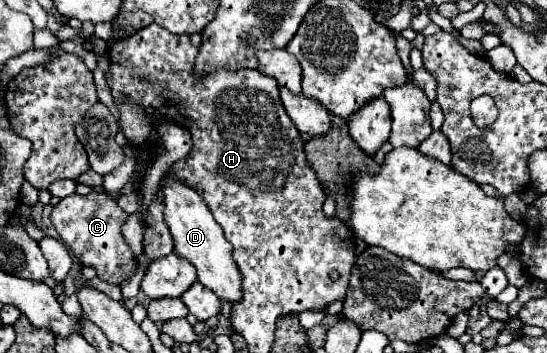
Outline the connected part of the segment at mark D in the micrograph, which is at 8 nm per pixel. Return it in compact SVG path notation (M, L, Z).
M175 178L163 180L163 194L165 194L165 222L169 224L171 236L175 240L175 254L189 260L197 268L199 282L213 290L217 298L227 302L239 302L241 292L241 274L239 266L233 260L233 246L223 236L221 226L215 222L215 218L209 212L209 206L205 206L205 200L189 186Z

